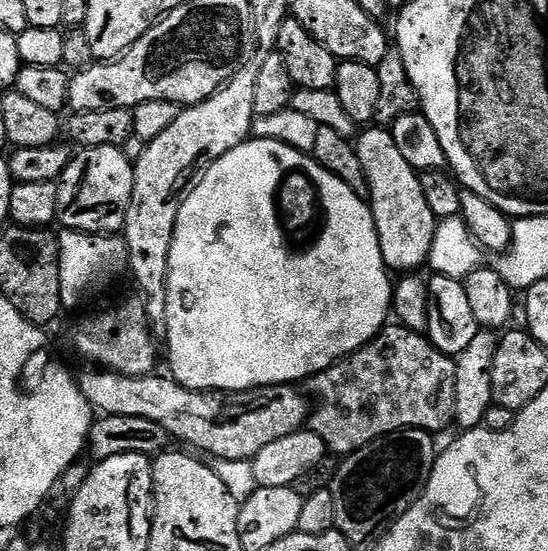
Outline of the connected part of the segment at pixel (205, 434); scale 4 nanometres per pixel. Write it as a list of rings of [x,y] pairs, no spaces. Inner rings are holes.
[[[86,370],[83,376],[77,377],[78,388],[84,394],[84,398],[90,404],[91,409],[95,413],[104,416],[123,416],[124,418],[148,418],[148,422],[156,422],[156,426],[164,426],[164,430],[175,440],[179,440],[179,445],[185,446],[187,449],[193,450],[195,453],[201,454],[203,457],[215,456],[216,458],[232,458],[233,460],[253,461],[256,454],[260,454],[260,450],[264,450],[264,446],[269,446],[272,442],[277,442],[279,438],[288,438],[288,434],[303,431],[304,425],[307,423],[308,417],[312,411],[311,405],[308,403],[307,397],[301,391],[297,392],[297,387],[288,384],[270,384],[266,388],[249,388],[243,392],[197,392],[191,388],[185,388],[183,384],[178,383],[173,375],[158,376],[159,374],[151,374],[149,376],[125,376],[119,372],[108,372],[105,370]]]

